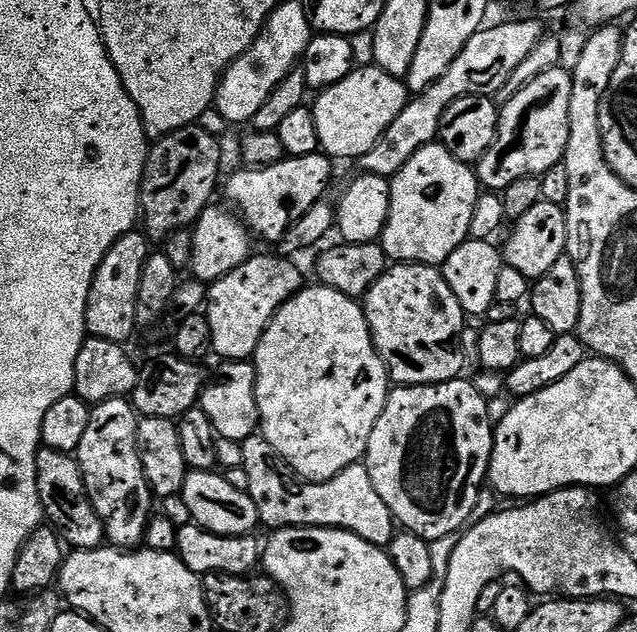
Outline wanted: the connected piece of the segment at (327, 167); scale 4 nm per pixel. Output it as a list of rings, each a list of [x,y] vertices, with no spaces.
[[[318,152],[298,158],[286,156],[270,166],[241,168],[238,174],[224,179],[225,198],[230,202],[228,205],[236,211],[241,221],[256,237],[258,234],[259,237],[277,244],[295,222],[299,221],[315,203],[322,201],[324,194],[321,193],[333,174],[332,164],[334,165],[324,153]]]

